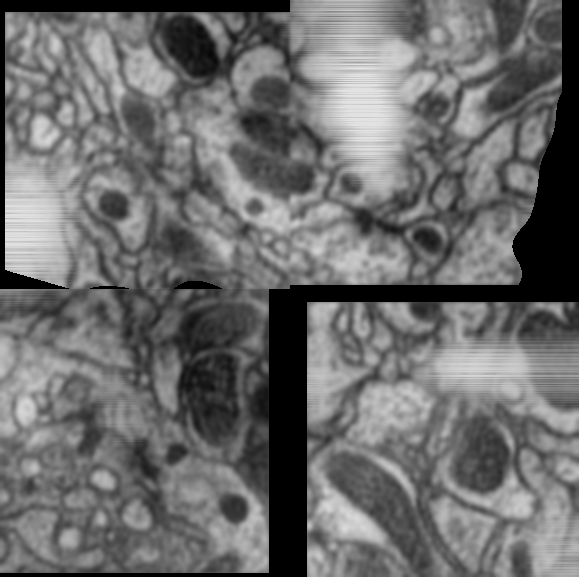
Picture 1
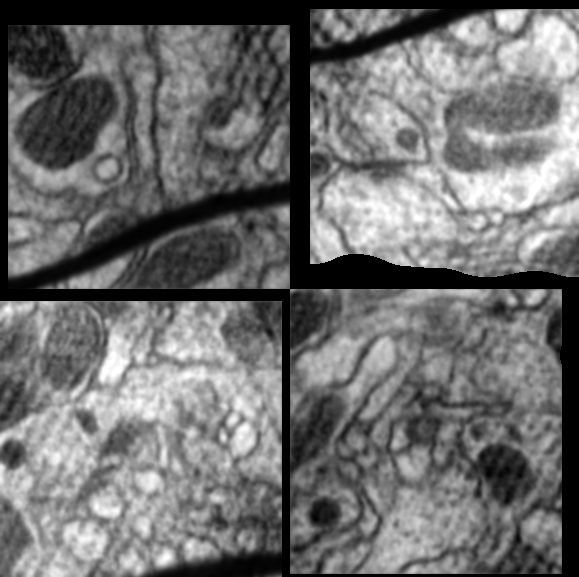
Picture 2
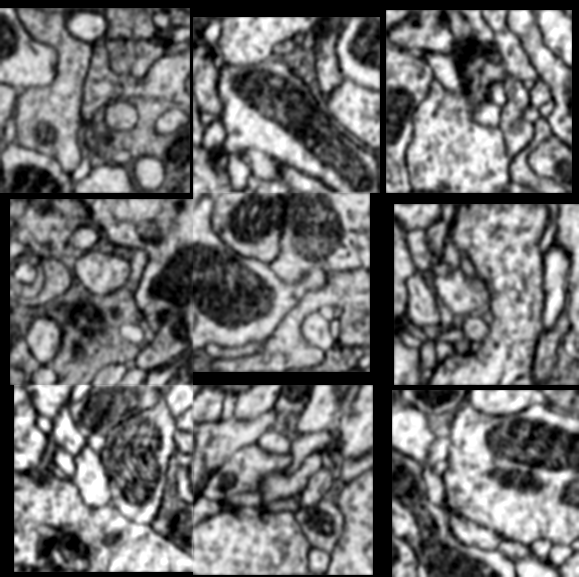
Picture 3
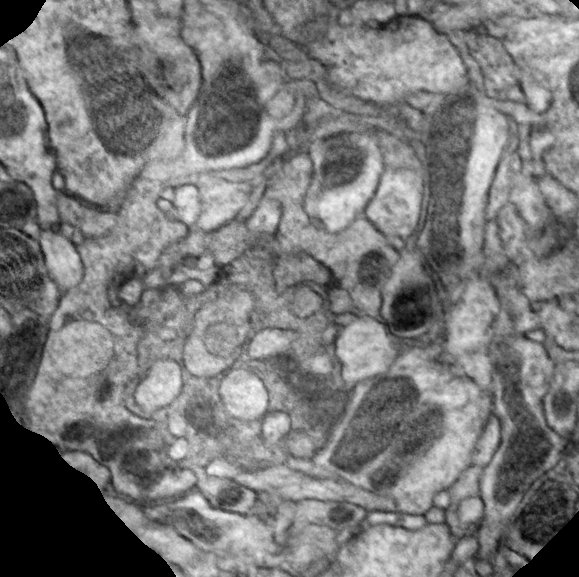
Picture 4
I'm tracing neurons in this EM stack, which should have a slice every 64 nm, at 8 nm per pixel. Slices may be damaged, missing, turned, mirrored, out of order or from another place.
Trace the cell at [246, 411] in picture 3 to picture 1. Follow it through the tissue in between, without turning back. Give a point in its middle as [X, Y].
[419, 82]

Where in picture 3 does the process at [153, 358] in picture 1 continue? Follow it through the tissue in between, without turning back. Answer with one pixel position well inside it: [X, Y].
[91, 478]

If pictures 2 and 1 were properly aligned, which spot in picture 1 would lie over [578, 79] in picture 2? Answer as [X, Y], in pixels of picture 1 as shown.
[228, 90]

